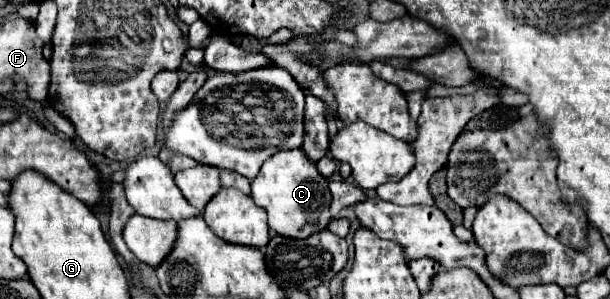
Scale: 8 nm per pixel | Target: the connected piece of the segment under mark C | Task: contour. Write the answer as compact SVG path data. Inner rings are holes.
M287 149L269 157L261 167L261 173L251 181L251 197L267 211L271 231L283 237L309 237L311 233L325 229L331 219L331 191L327 179L317 173L315 163L303 153L303 149Z

